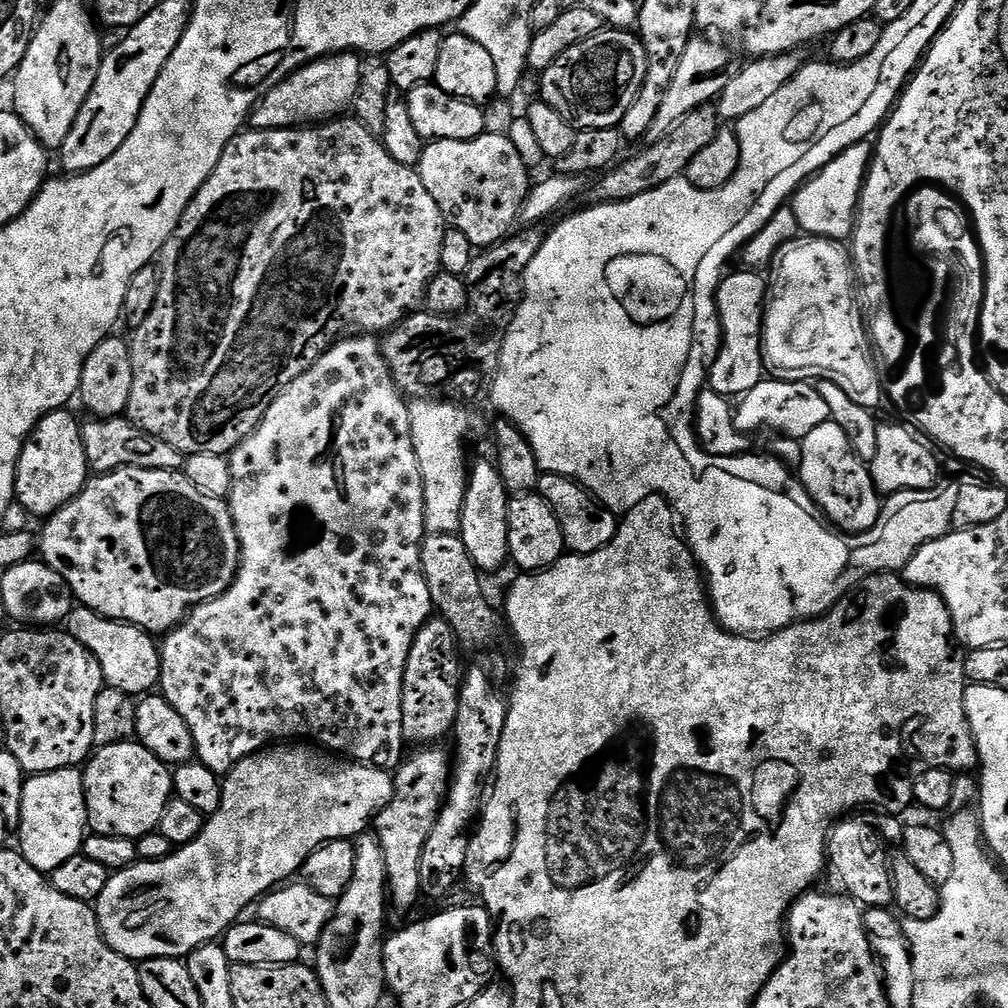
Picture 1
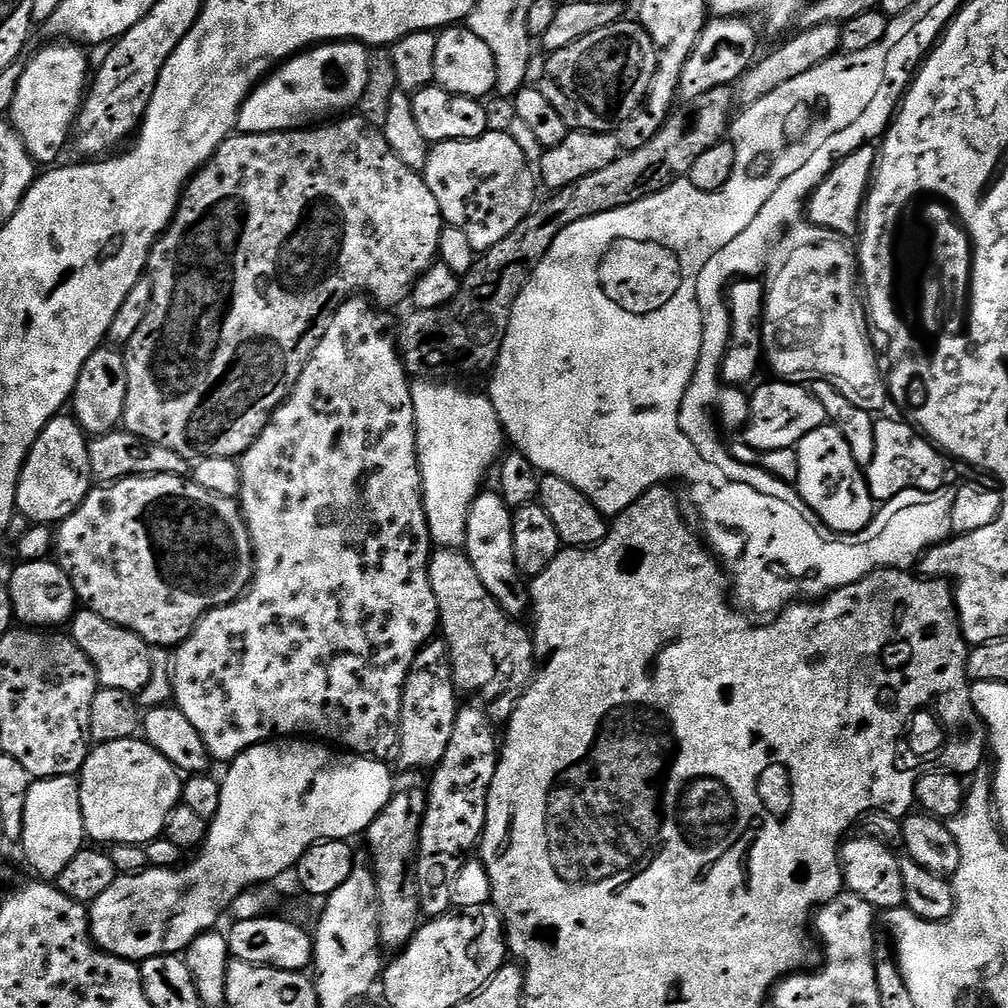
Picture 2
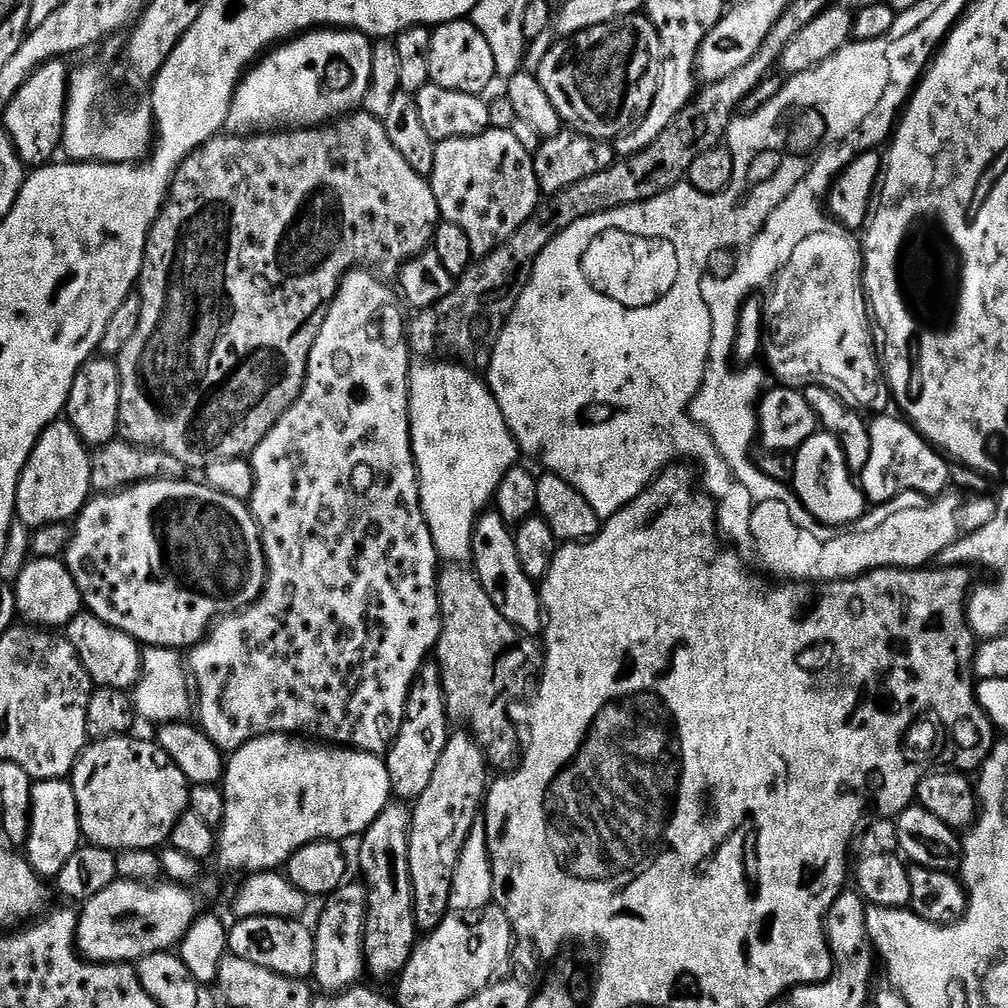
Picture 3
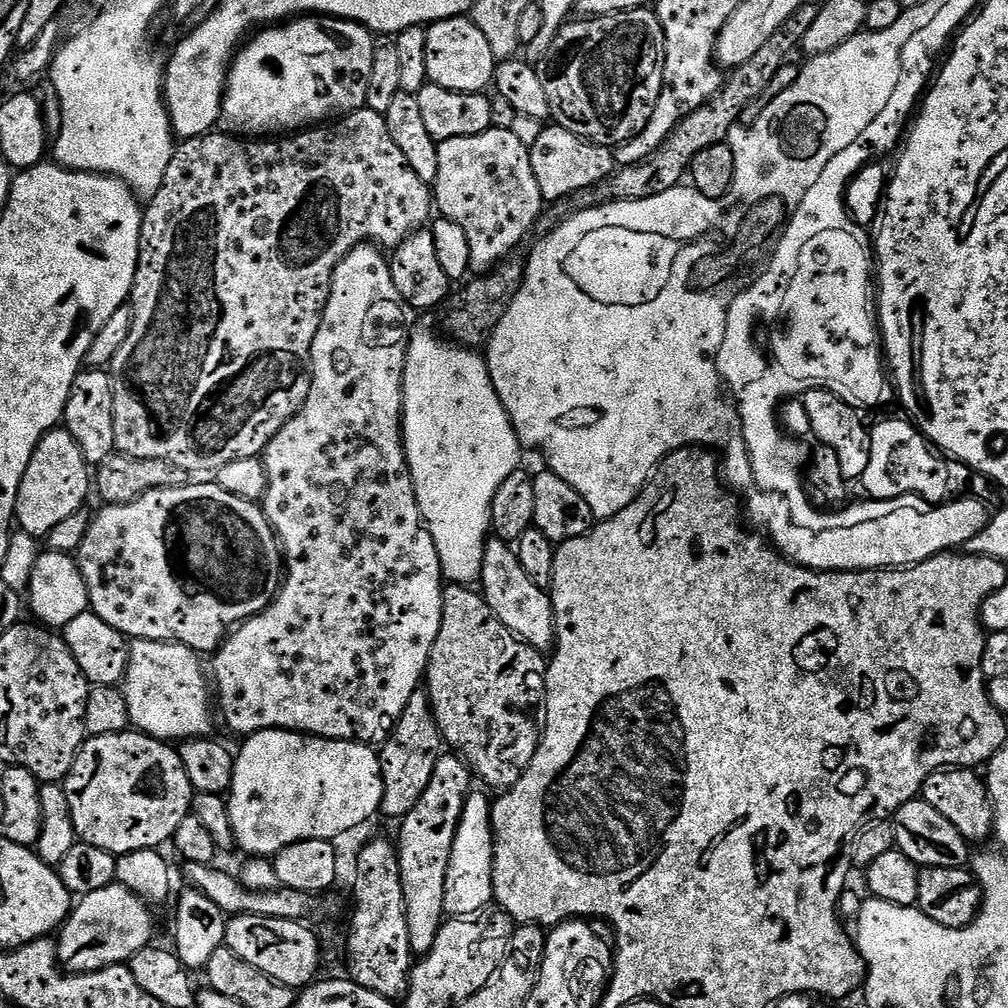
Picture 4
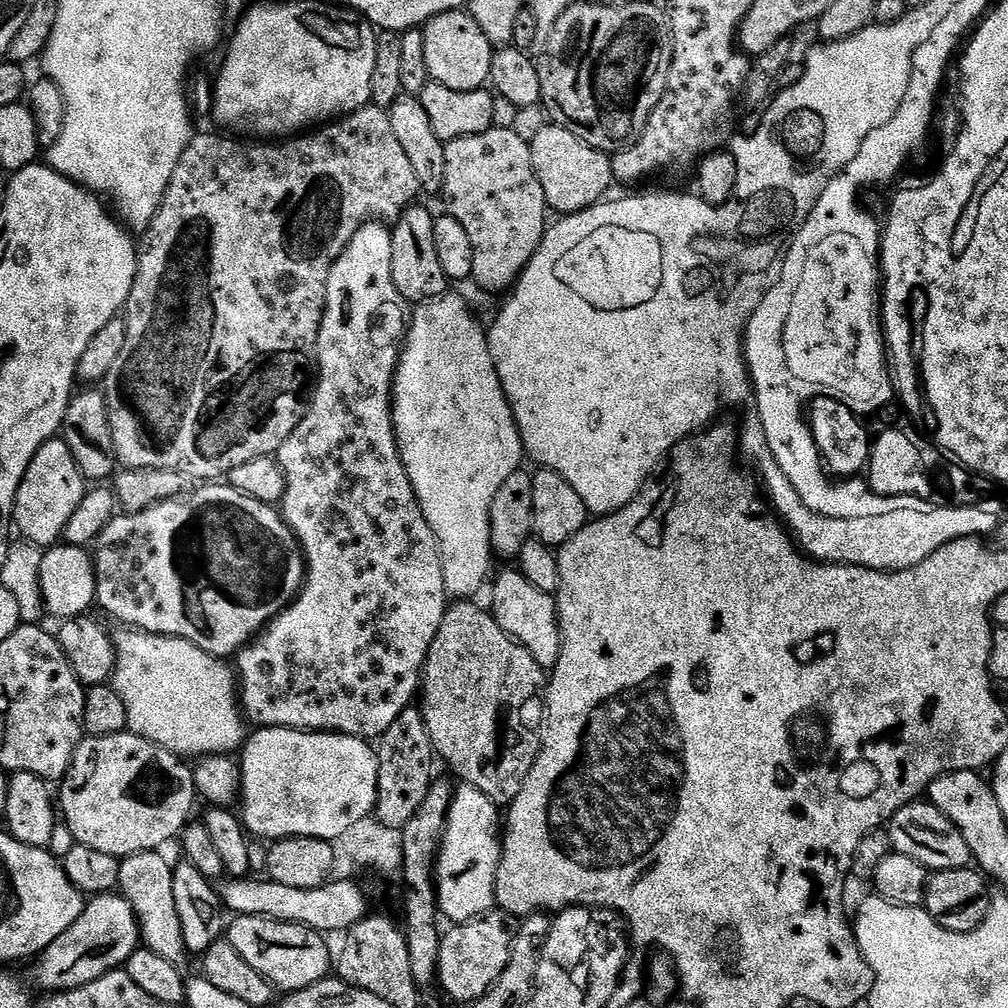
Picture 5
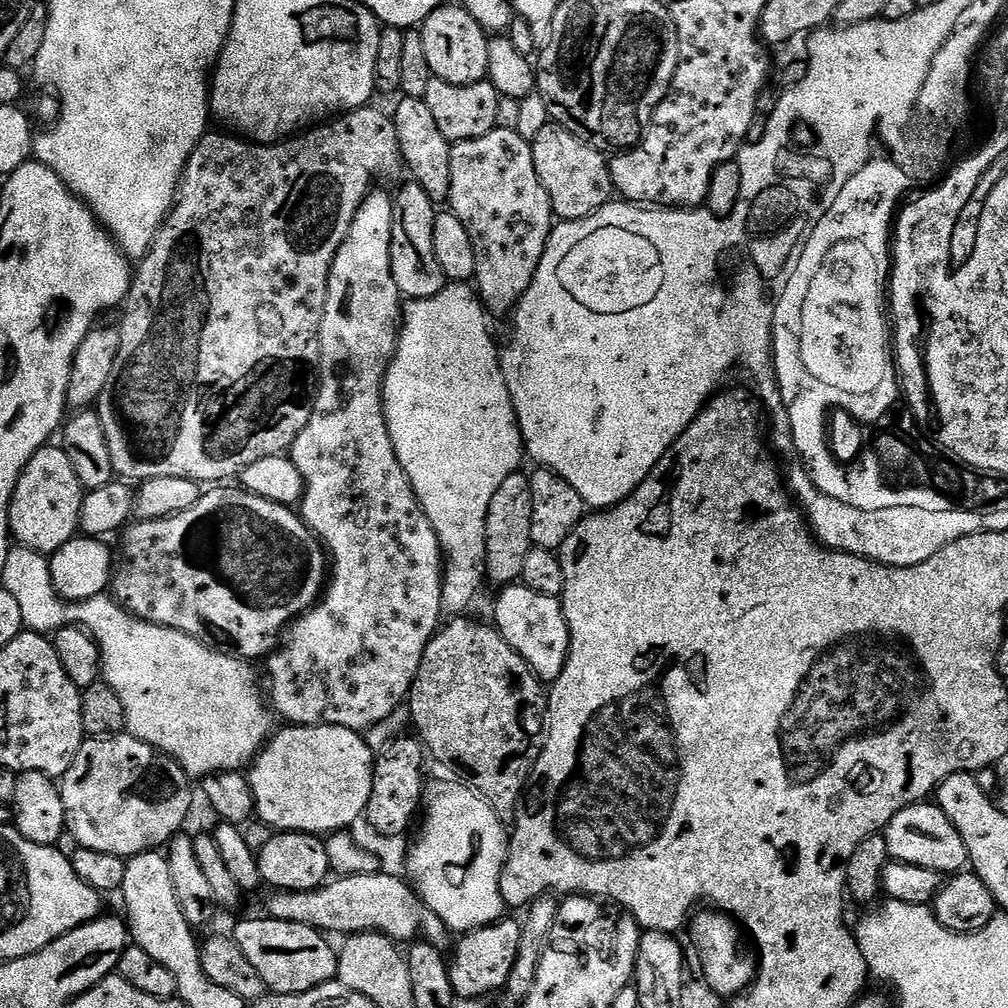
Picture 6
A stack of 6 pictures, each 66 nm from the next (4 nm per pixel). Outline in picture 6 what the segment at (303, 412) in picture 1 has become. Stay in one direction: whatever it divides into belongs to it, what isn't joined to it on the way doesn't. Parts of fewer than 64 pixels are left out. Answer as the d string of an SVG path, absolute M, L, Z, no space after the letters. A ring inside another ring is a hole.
M373 190L362 202L362 206L358 210L358 214L354 214L354 222L350 222L350 230L346 234L346 238L342 242L342 246L338 250L338 254L332 263L330 270L330 278L328 279L328 289L326 290L326 306L322 314L322 326L320 327L320 371L318 373L318 387L316 390L316 400L312 404L312 413L310 414L310 422L306 422L306 426L302 430L302 434L298 434L298 438L294 438L290 449L290 459L294 462L294 466L298 466L298 474L302 474L304 479L304 498L298 505L299 515L303 516L304 523L314 535L320 539L320 543L324 545L324 551L330 557L330 579L327 581L326 587L319 601L312 605L303 616L296 617L291 624L288 625L282 636L282 643L277 647L276 651L271 656L267 657L266 663L263 665L264 672L268 675L268 684L266 680L266 700L270 705L273 713L277 717L280 716L292 726L311 726L313 724L325 724L326 726L346 726L350 730L364 734L368 729L374 727L376 723L382 722L390 717L395 711L402 708L402 705L408 699L408 691L412 688L414 678L418 674L418 666L422 662L422 654L426 650L426 646L436 635L442 624L440 607L442 606L442 586L444 585L444 570L442 567L442 549L438 542L438 534L434 530L434 526L430 522L430 518L426 518L426 514L422 510L422 506L418 502L416 492L412 488L411 482L408 481L406 470L402 470L402 466L398 462L398 454L394 450L394 442L388 433L388 423L384 417L384 376L388 372L388 365L392 362L392 356L396 353L396 343L400 341L400 325L402 323L402 297L398 286L392 277L392 263L390 262L390 246L392 245L392 227L394 226L394 200L391 195L387 196L384 192Z

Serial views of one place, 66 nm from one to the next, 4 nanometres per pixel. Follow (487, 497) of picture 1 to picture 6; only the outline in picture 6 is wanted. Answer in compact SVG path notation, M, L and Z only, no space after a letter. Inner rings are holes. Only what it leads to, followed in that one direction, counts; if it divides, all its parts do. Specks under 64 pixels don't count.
M523 582L509 584L496 600L496 620L494 627L500 636L522 658L541 681L551 682L557 680L568 661L568 647L570 634L568 623L564 617L563 603L555 596L538 594L527 588Z

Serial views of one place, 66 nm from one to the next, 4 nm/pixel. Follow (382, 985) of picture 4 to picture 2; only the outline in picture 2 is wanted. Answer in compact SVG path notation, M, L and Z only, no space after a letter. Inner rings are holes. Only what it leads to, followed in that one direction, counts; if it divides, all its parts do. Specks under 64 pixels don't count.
M423 787L412 788L409 792L397 791L389 804L380 811L378 818L370 822L366 833L368 839L366 852L370 857L378 886L380 943L385 949L405 948L422 923L416 877L416 855L420 841L420 827L427 805L428 798Z

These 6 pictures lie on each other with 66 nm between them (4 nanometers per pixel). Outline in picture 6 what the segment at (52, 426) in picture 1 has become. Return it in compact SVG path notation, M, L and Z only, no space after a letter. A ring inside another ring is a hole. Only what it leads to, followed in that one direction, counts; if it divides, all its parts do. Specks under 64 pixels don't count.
M42 447L36 451L34 458L30 458L8 504L8 530L11 539L19 547L41 552L47 557L62 550L66 542L77 539L80 532L80 511L86 495L63 447L52 447Z

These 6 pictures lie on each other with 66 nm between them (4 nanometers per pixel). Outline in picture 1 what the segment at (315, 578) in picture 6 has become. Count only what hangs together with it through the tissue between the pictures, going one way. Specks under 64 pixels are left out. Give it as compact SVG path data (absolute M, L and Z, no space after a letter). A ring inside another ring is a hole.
M115 468L112 472L93 475L91 479L89 479L88 483L85 484L82 491L79 492L69 504L62 506L54 515L47 517L47 519L43 521L43 524L44 529L42 529L41 532L38 532L39 555L42 557L43 563L51 566L51 568L53 568L53 570L58 574L62 574L62 578L70 586L73 597L75 597L75 599L85 608L94 610L98 614L102 614L111 620L124 620L127 624L138 626L144 632L150 632L153 634L167 634L171 632L172 629L177 628L179 624L184 623L185 616L187 616L197 604L205 604L207 600L213 600L214 598L218 598L222 595L227 588L234 583L236 580L236 571L240 568L240 539L236 533L232 512L228 509L227 499L219 500L218 498L210 498L210 494L202 494L202 490L198 490L198 486L194 486L194 482L190 482L190 478L186 478L183 471L167 472L166 470L146 470L145 468Z

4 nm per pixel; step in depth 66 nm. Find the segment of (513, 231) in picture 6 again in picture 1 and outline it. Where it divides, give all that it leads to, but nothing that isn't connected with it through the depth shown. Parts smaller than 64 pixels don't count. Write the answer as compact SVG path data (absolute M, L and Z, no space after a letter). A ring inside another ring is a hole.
M482 135L473 140L433 140L425 143L418 171L426 190L430 190L438 210L451 227L462 230L470 238L473 249L483 250L505 240L517 227L520 211L528 197L530 168L524 164L522 155L507 136Z

